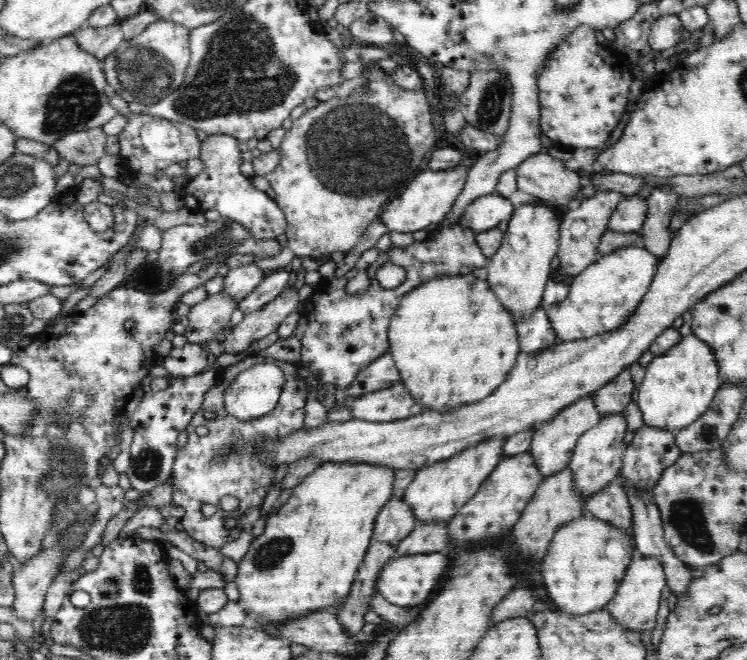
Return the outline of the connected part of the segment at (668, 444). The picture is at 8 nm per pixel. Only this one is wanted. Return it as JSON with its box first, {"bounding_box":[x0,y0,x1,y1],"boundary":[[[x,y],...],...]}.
{"bounding_box":[621,426,683,490],"boundary":[[[641,426],[628,445],[623,456],[621,476],[628,480],[636,490],[653,490],[661,474],[672,466],[683,452],[675,444],[675,435],[669,430],[661,430],[655,426]]]}

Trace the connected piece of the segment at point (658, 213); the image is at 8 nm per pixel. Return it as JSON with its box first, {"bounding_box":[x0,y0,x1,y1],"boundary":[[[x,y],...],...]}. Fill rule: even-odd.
{"bounding_box":[640,183,678,259],"boundary":[[[667,183],[652,189],[647,201],[648,214],[640,230],[643,237],[641,246],[662,259],[669,252],[673,240],[674,233],[670,231],[670,220],[678,195]]]}

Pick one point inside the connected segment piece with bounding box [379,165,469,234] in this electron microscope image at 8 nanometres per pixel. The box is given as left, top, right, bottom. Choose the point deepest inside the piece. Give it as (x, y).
(427, 199)

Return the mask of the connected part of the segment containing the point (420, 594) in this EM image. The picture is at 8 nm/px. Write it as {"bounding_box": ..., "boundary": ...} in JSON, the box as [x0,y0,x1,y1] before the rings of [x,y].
{"bounding_box":[377,551,450,608],"boundary":[[[438,551],[428,554],[412,554],[412,556],[394,556],[390,558],[384,568],[380,570],[380,576],[377,580],[377,593],[382,595],[387,602],[394,604],[396,608],[402,608],[402,606],[420,606],[420,604],[426,604],[430,602],[436,586],[440,584],[442,576],[446,574],[448,566],[450,566],[450,560],[448,556],[449,551]]]}

